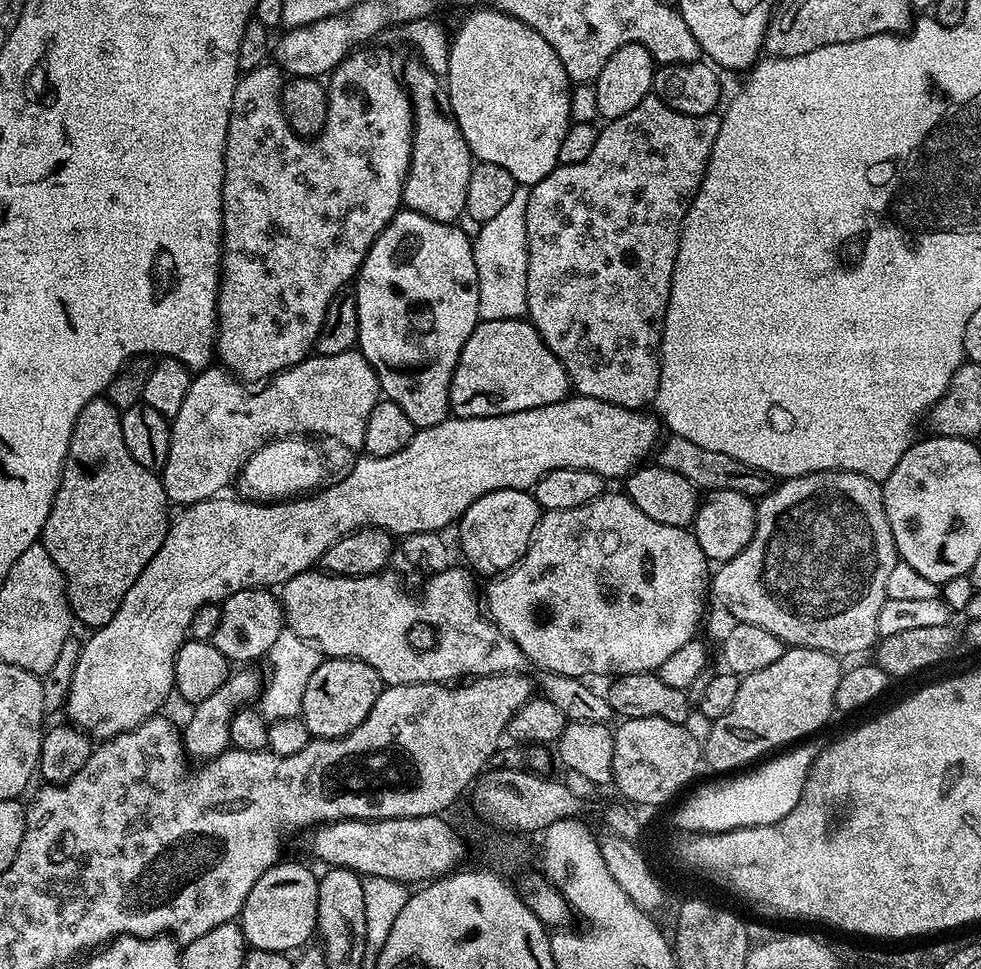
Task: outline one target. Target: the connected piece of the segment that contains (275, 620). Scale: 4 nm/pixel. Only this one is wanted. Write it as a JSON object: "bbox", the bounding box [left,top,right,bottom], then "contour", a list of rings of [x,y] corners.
{"bbox":[210,588,285,662],"contour":[[[247,588],[223,601],[222,622],[218,624],[218,630],[214,630],[210,642],[215,648],[222,650],[222,654],[230,662],[263,661],[270,646],[278,642],[278,634],[285,630],[284,606],[280,603],[279,595],[267,588]]]}

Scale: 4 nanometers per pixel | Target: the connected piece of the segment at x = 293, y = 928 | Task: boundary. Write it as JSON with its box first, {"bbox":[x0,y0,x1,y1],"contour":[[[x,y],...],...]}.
{"bbox":[238,862,320,953],"contour":[[[281,862],[276,864],[246,894],[246,902],[242,906],[238,923],[244,932],[244,938],[249,949],[274,950],[275,952],[295,953],[303,949],[313,938],[316,929],[316,915],[318,914],[318,888],[320,881],[317,873],[312,873],[304,864],[287,864]]]}

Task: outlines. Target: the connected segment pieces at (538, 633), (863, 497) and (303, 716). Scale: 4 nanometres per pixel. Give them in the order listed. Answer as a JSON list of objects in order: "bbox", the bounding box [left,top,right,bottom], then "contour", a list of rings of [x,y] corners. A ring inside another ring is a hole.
[{"bbox":[486,491,710,678],"contour":[[[609,491],[603,496],[594,498],[594,502],[586,502],[586,506],[574,506],[574,510],[554,510],[553,512],[544,512],[541,515],[538,526],[532,535],[532,544],[528,548],[528,553],[520,559],[519,564],[515,564],[510,571],[503,573],[495,578],[489,579],[488,584],[488,600],[486,596],[486,612],[493,624],[497,624],[510,639],[515,642],[518,647],[524,651],[529,661],[533,665],[537,664],[540,670],[544,672],[556,672],[560,676],[578,676],[581,678],[592,678],[588,676],[608,676],[607,678],[615,678],[617,676],[625,676],[626,674],[634,674],[635,672],[656,672],[662,666],[662,662],[666,662],[666,658],[670,658],[670,654],[675,654],[682,646],[686,646],[686,642],[690,642],[697,635],[696,627],[700,624],[700,619],[704,616],[704,591],[710,588],[710,562],[702,554],[702,546],[698,546],[695,535],[688,528],[679,528],[678,526],[662,526],[662,522],[654,522],[654,518],[642,514],[642,510],[638,510],[638,506],[634,506],[634,502],[630,502],[630,498],[621,494],[619,491]],[[545,608],[548,611],[548,617],[540,620],[540,611]]]},{"bbox":[714,472,898,658],"contour":[[[809,472],[807,476],[789,476],[781,479],[771,492],[759,497],[756,504],[756,529],[754,538],[734,558],[723,561],[714,572],[714,592],[724,603],[724,608],[733,617],[733,621],[750,626],[762,626],[762,630],[770,630],[785,644],[794,648],[813,648],[830,652],[837,658],[852,656],[855,652],[864,652],[875,645],[878,640],[878,616],[884,601],[887,600],[886,582],[890,582],[890,574],[897,571],[898,557],[896,543],[890,530],[890,522],[886,522],[886,506],[884,490],[877,481],[853,472]]]},{"bbox":[299,659,382,740],"contour":[[[321,659],[318,670],[314,670],[306,686],[306,694],[302,694],[299,719],[304,721],[309,737],[337,740],[362,726],[374,702],[378,702],[381,691],[382,681],[374,666],[366,666],[361,660]]]}]

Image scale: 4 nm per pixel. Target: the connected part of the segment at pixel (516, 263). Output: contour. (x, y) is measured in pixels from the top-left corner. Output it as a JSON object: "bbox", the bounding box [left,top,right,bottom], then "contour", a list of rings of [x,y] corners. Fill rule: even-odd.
{"bbox":[472,186,528,320],"contour":[[[517,186],[514,198],[494,218],[483,221],[481,233],[472,245],[474,266],[478,270],[478,310],[481,320],[519,320],[527,317],[526,274],[528,273],[528,235],[526,202],[528,188]]]}

